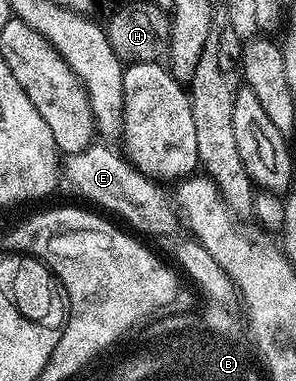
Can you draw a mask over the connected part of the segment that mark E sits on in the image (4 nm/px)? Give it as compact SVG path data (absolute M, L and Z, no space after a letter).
M95 141L80 153L65 156L65 182L67 179L87 199L85 200L87 204L95 203L90 205L95 208L103 207L103 209L98 208L103 212L115 211L123 219L121 220L123 224L131 223L126 225L133 228L135 232L143 231L143 233L138 232L143 236L168 234L173 229L174 223L176 224L176 213L167 194L165 197L153 178L139 171L130 159L122 155L118 156L110 147L113 146Z

